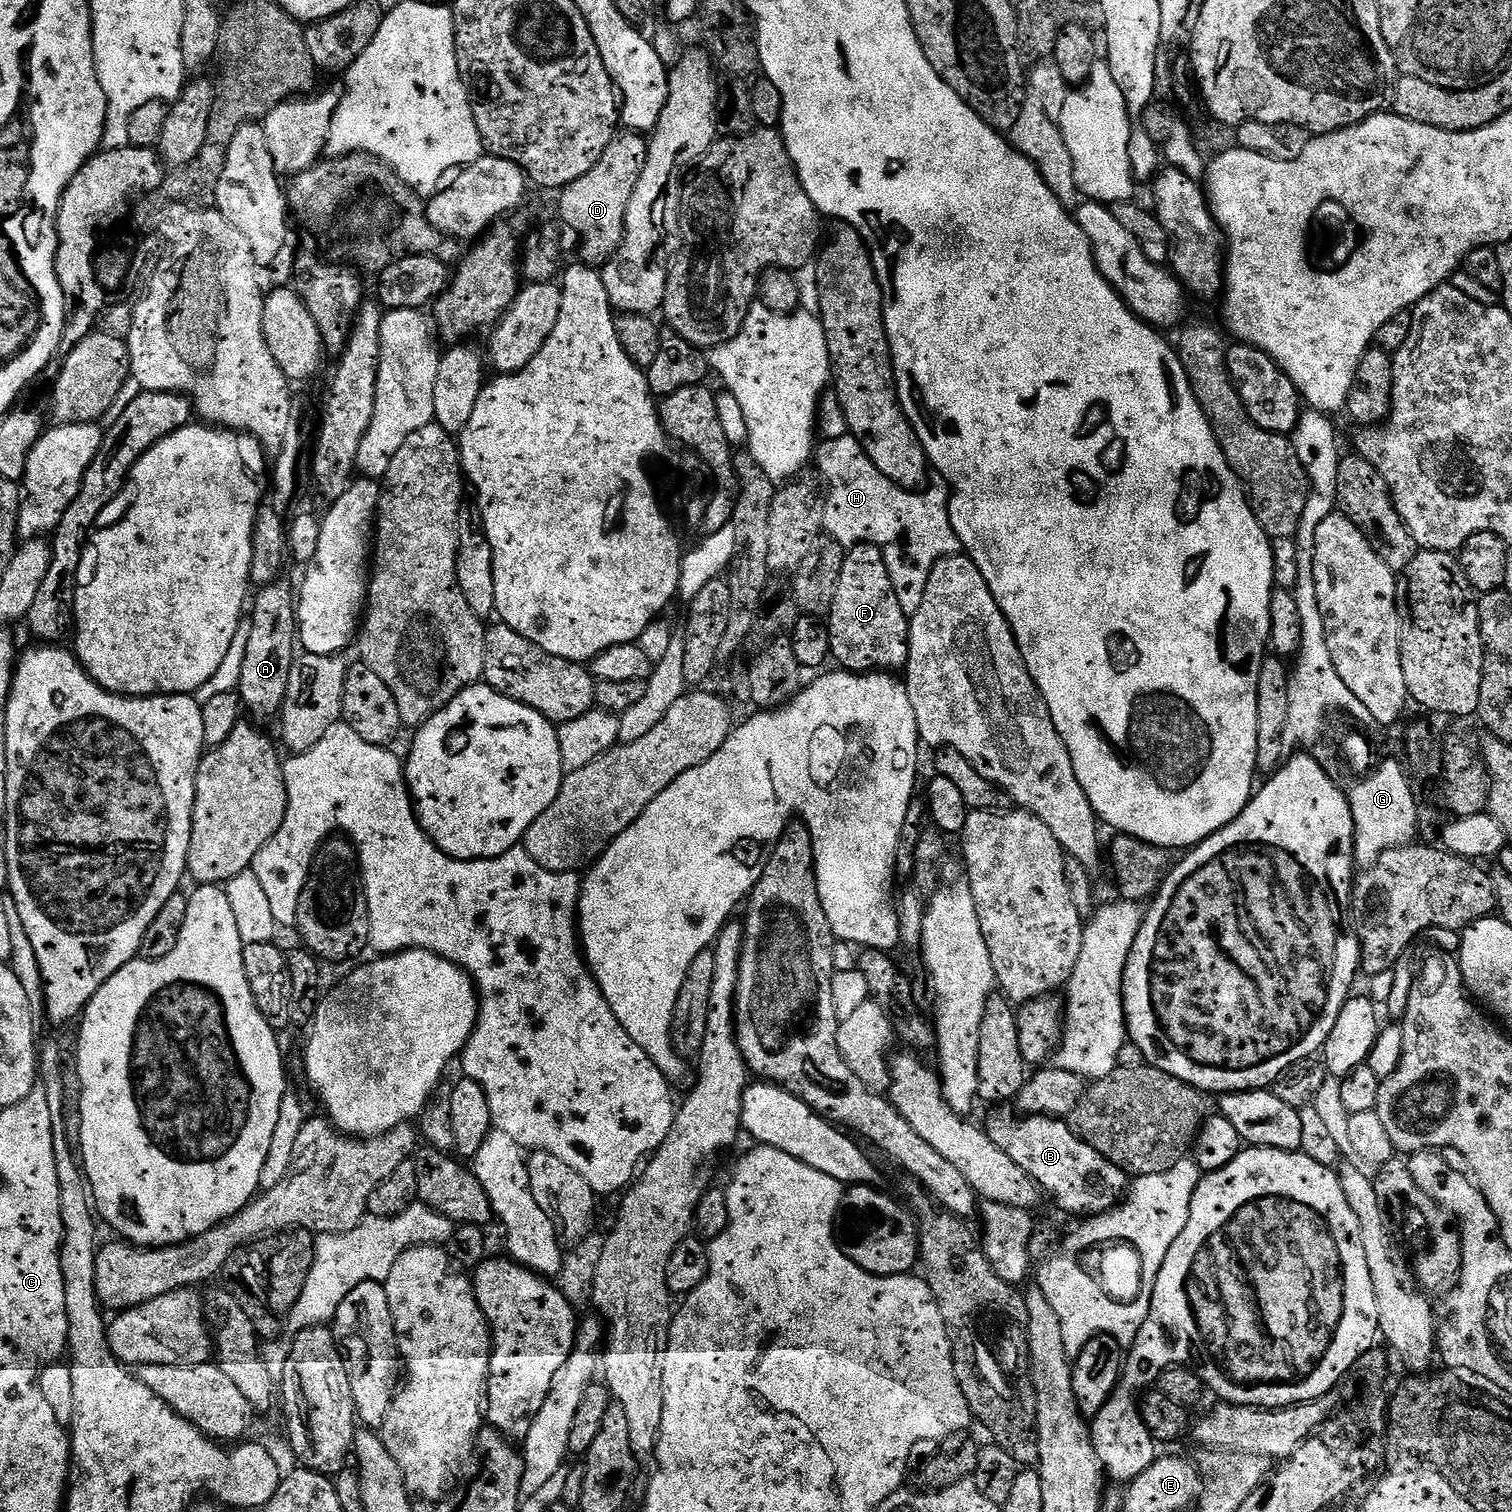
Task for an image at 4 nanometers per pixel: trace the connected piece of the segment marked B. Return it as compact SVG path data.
M1025 1115L1024 1120L1015 1120L1012 1116L996 1116L989 1124L986 1124L986 1131L994 1146L1002 1150L1022 1170L1036 1183L1037 1188L1045 1197L1053 1196L1056 1204L1064 1212L1069 1212L1076 1218L1087 1218L1090 1216L1101 1216L1103 1212L1109 1212L1112 1208L1117 1207L1125 1199L1126 1193L1130 1187L1130 1177L1114 1162L1102 1158L1094 1146L1082 1142L1072 1133L1072 1127L1063 1119L1053 1118L1050 1116L1029 1116Z

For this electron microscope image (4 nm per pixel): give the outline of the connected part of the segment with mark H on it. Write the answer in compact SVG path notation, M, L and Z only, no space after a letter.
M851 436L840 439L824 440L814 452L814 462L824 478L828 492L825 493L825 514L823 531L827 537L842 548L851 548L857 544L872 544L883 555L887 570L894 583L899 605L910 618L917 613L924 598L926 583L932 568L944 557L963 551L961 540L954 534L949 518L950 489L942 480L919 490L904 489L890 482L874 464L861 444Z

